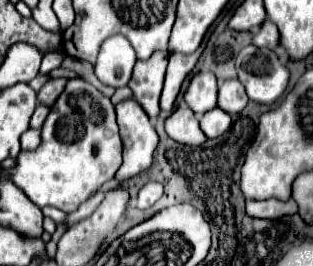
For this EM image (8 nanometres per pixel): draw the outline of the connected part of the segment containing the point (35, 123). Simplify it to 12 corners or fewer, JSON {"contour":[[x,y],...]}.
{"contour":[[37,103],[31,127],[39,129],[49,115],[49,107]]}

